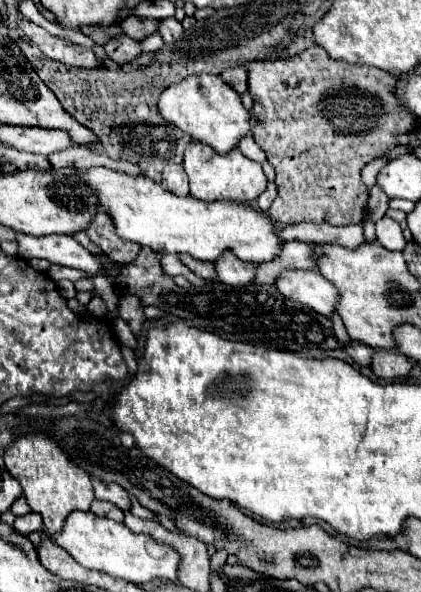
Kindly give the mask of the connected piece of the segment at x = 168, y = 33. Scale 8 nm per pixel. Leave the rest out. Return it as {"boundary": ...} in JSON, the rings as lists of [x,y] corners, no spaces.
{"boundary":[[[163,18],[163,20],[159,20],[157,32],[163,36],[163,40],[167,44],[171,44],[171,42],[175,42],[175,40],[179,40],[183,36],[183,26],[175,18]]]}

